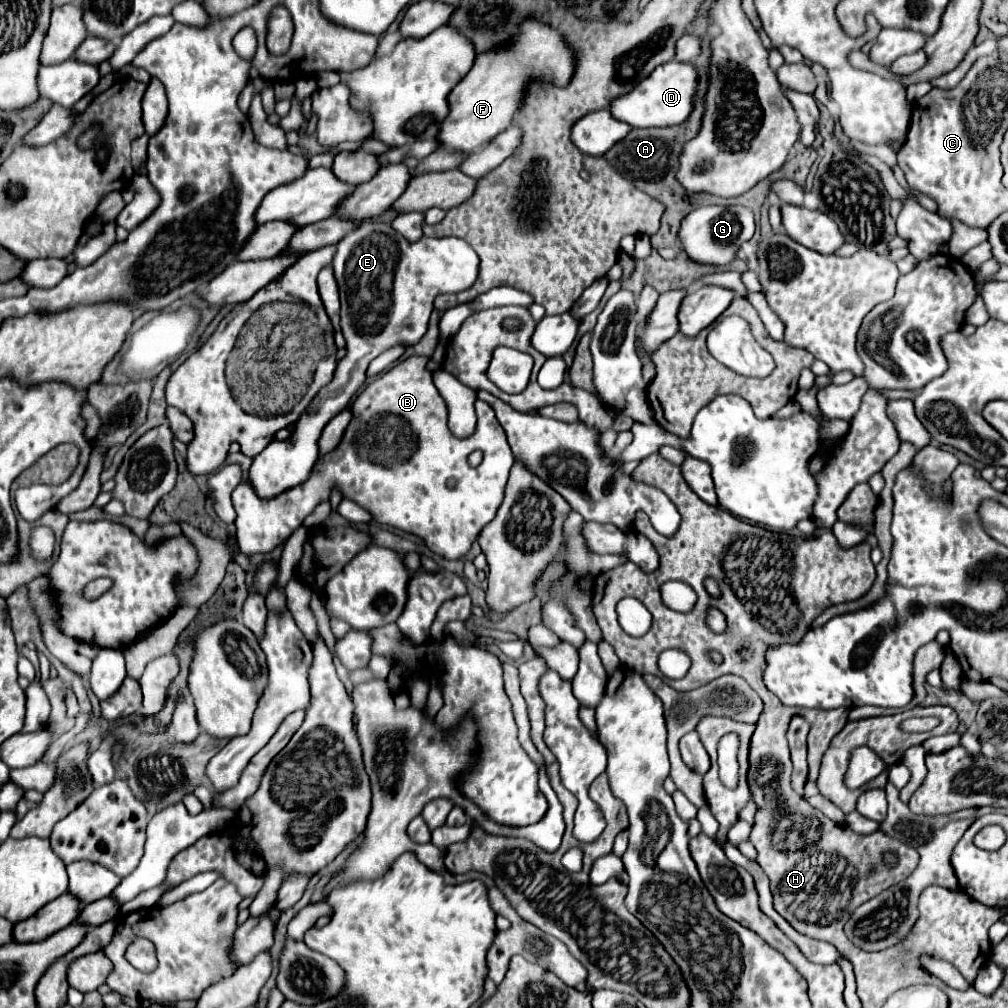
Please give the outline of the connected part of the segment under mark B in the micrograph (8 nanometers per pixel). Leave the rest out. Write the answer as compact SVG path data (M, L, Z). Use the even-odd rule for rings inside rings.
M412 355L400 363L396 363L392 369L384 371L378 379L374 379L352 403L352 421L340 441L340 445L316 461L312 475L306 483L284 491L280 497L262 501L254 497L256 493L248 483L242 483L232 493L232 503L236 509L236 541L242 553L254 555L254 553L270 553L274 547L284 543L300 525L302 521L314 511L314 507L330 497L330 487L338 485L344 493L344 497L356 501L360 507L368 509L374 515L374 521L388 523L392 527L398 527L402 531L414 533L420 539L426 541L428 549L444 559L460 559L464 557L484 525L488 525L502 499L504 499L504 487L508 481L510 467L514 463L510 445L506 441L506 433L500 429L500 423L492 411L492 407L484 401L476 401L478 411L478 423L476 431L470 437L458 439L450 433L446 421L448 421L448 409L444 399L440 397L432 373L426 369L428 357ZM476 449L484 451L484 461L478 467L470 467L468 455Z

